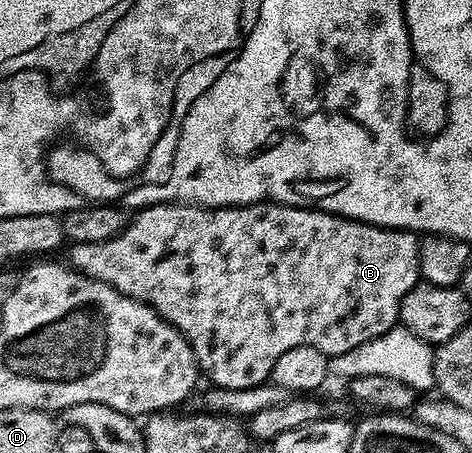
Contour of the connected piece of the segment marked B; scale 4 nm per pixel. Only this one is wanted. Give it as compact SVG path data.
M161 202L155 206L144 206L138 214L129 219L119 234L103 242L92 244L73 243L69 247L69 265L81 270L90 278L108 284L124 296L134 298L150 306L168 324L172 324L184 336L198 361L198 369L214 386L229 390L252 388L267 381L280 356L288 348L311 346L320 348L327 356L343 354L384 332L399 325L398 313L404 296L418 285L418 243L419 235L413 230L389 230L386 226L373 226L367 222L357 222L354 218L343 218L341 214L330 214L327 210L315 210L309 206L283 206L280 202L253 202L251 206L216 206L207 208L189 202Z

